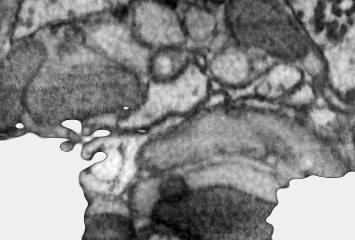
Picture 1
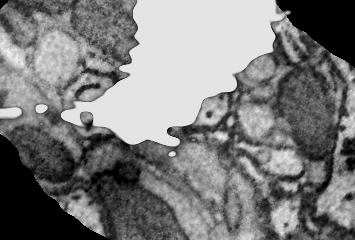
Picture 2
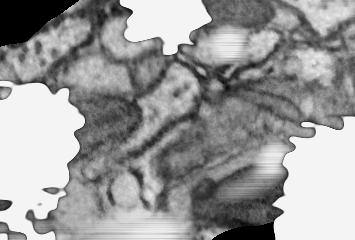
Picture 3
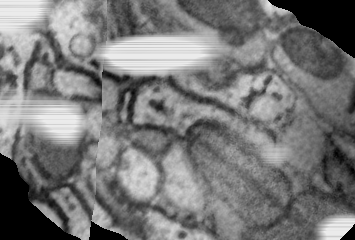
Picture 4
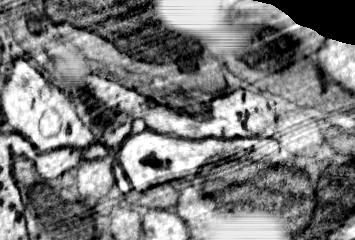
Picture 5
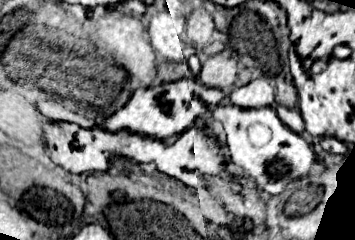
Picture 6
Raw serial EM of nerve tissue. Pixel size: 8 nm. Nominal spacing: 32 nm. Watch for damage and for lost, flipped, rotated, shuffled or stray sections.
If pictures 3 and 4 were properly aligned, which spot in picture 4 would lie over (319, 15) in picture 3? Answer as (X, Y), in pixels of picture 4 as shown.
(20, 49)

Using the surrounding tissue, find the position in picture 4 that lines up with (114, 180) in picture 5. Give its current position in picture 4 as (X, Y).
(119, 104)

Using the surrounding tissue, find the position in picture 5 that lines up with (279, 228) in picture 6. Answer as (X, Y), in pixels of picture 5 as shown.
(1, 17)

